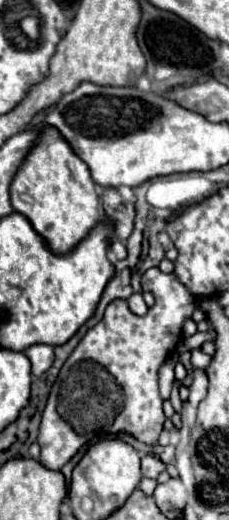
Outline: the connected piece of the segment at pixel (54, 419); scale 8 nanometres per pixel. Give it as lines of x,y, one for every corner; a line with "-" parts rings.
150,268
142,274
142,288
144,292
152,292
156,296
156,304
146,316
134,316
124,300
110,302
104,318
86,332
76,350
64,362
56,380
58,392
54,382
38,432
38,444
42,448
40,462
46,468
60,470
84,444
88,444
90,428
92,432
102,434
132,434
136,440
148,446
158,446
158,436
166,422
166,414
162,410
164,402
158,392
158,370
168,360
168,354
174,354
182,342
184,322
192,318
192,312
196,310
196,298
176,280
174,274
164,274
158,268

